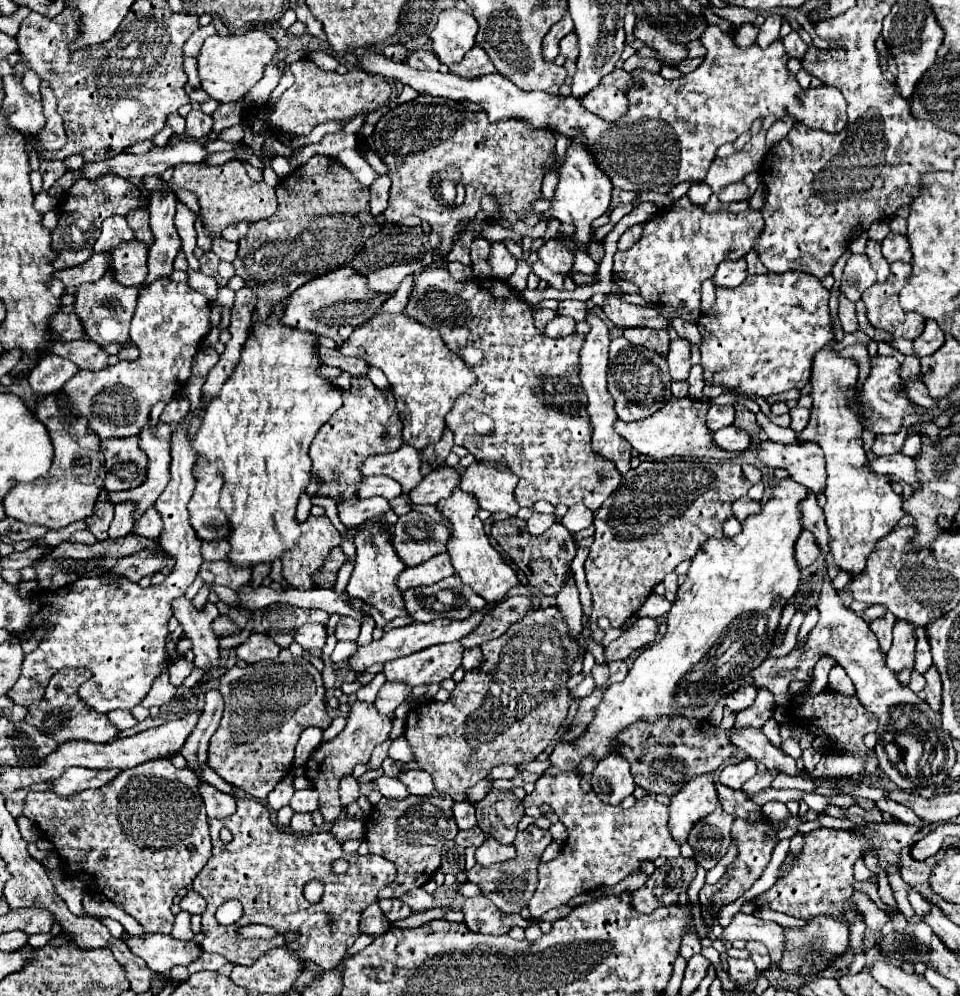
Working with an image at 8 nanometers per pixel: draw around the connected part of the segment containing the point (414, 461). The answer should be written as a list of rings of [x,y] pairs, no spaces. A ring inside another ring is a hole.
[[[403,444],[399,450],[391,454],[379,454],[371,456],[371,460],[363,462],[363,474],[373,476],[373,474],[385,474],[393,480],[397,480],[403,488],[413,490],[421,476],[421,456],[415,448]]]

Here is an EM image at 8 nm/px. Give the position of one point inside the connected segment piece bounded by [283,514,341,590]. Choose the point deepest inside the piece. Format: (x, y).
(319, 537)

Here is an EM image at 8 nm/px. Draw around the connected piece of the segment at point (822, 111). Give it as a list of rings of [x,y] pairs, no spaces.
[[[707,24],[703,36],[699,38],[707,50],[703,56],[703,62],[699,64],[697,70],[693,70],[691,74],[683,74],[677,80],[665,80],[661,74],[655,74],[649,70],[633,70],[631,72],[633,80],[639,80],[641,84],[629,86],[625,90],[629,110],[627,110],[627,116],[619,118],[617,122],[605,122],[599,116],[587,112],[579,104],[579,100],[573,96],[565,98],[565,96],[553,96],[547,92],[525,92],[501,74],[487,74],[487,76],[479,76],[475,80],[463,80],[459,76],[453,76],[451,72],[447,72],[447,74],[427,72],[427,70],[419,72],[419,70],[409,68],[407,64],[391,62],[389,58],[385,58],[379,52],[369,54],[369,50],[359,48],[359,50],[355,50],[355,54],[357,54],[365,72],[381,74],[385,78],[395,78],[403,84],[413,86],[415,90],[419,90],[419,94],[443,96],[449,100],[465,100],[467,98],[467,100],[479,104],[487,112],[491,122],[505,122],[509,118],[515,118],[515,120],[523,120],[523,122],[531,124],[533,128],[543,128],[543,130],[563,134],[569,138],[569,142],[581,142],[595,158],[599,170],[605,172],[605,176],[619,190],[633,190],[633,192],[653,190],[653,192],[665,194],[671,186],[685,182],[685,180],[703,182],[705,174],[715,158],[717,148],[725,142],[735,142],[737,136],[747,132],[757,118],[775,116],[777,120],[783,120],[785,116],[791,116],[795,122],[803,122],[805,126],[817,128],[823,132],[841,132],[847,124],[843,94],[835,86],[821,86],[815,90],[803,90],[799,86],[795,74],[787,68],[789,56],[787,56],[779,38],[773,44],[769,44],[767,48],[761,48],[757,42],[753,42],[747,48],[741,48],[735,42],[735,34],[737,34],[737,30],[723,32],[721,26]]]

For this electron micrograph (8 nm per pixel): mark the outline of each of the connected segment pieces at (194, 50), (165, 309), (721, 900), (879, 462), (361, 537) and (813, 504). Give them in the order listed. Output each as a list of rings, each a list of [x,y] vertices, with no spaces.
[[[209,24],[209,26],[201,26],[201,28],[195,30],[195,32],[191,34],[191,38],[185,42],[183,52],[185,52],[187,56],[197,58],[197,56],[199,56],[199,50],[201,50],[201,46],[203,46],[203,40],[205,40],[207,36],[211,36],[211,34],[215,34],[215,28],[213,28],[211,24]]]
[[[167,276],[153,280],[147,286],[139,286],[139,298],[135,306],[135,316],[131,322],[131,340],[139,346],[127,343],[117,354],[121,362],[115,366],[107,366],[103,370],[79,370],[65,386],[63,394],[67,396],[67,406],[77,418],[87,418],[89,428],[99,438],[125,438],[135,436],[143,430],[143,426],[149,420],[149,412],[153,404],[165,402],[169,404],[175,394],[181,390],[181,386],[191,376],[191,362],[203,342],[203,338],[209,334],[209,300],[195,292],[187,282],[173,282]]]
[[[735,818],[733,828],[731,828],[731,836],[737,838],[737,842],[739,842],[739,856],[737,856],[737,860],[729,866],[729,868],[731,868],[731,870],[729,870],[729,882],[727,882],[727,884],[715,894],[715,898],[713,898],[713,904],[715,904],[713,916],[717,916],[717,910],[719,910],[723,904],[737,900],[745,890],[749,890],[749,888],[753,886],[753,882],[761,876],[761,872],[765,870],[765,866],[767,866],[769,860],[771,860],[771,852],[773,852],[773,848],[775,848],[775,834],[777,834],[779,828],[781,828],[781,826],[771,826],[765,818],[761,818],[761,820],[755,822],[755,824],[749,824],[749,822],[741,820],[741,818]]]
[[[887,454],[887,456],[877,456],[873,460],[867,460],[867,468],[871,468],[877,474],[893,474],[905,480],[907,484],[917,488],[915,480],[915,462],[909,456],[903,454]]]
[[[361,524],[357,526],[355,534],[355,548],[357,548],[357,562],[345,592],[353,598],[363,598],[365,602],[373,604],[385,616],[387,622],[391,622],[397,616],[407,615],[405,600],[401,598],[401,594],[395,592],[395,576],[405,568],[405,564],[393,550],[391,536],[387,536],[387,532],[381,530],[379,526],[369,528],[369,524]]]
[[[809,490],[807,496],[799,502],[799,512],[801,512],[801,524],[805,530],[813,532],[819,548],[823,554],[829,554],[829,532],[825,524],[825,516],[821,506],[817,504],[817,496]]]

